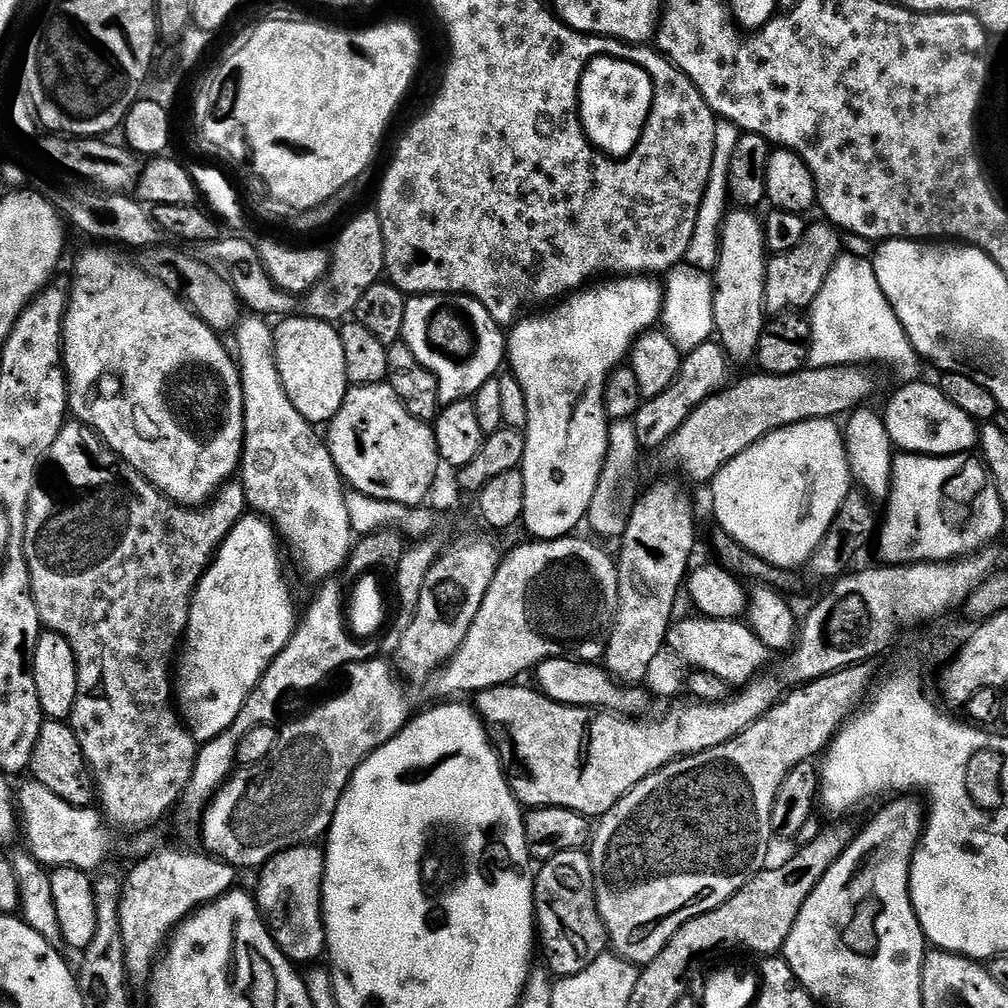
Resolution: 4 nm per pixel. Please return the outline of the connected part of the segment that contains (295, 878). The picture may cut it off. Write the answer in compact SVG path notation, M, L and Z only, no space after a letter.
M316 844L298 846L291 853L272 856L259 871L260 878L254 891L256 907L259 909L261 919L268 927L268 932L275 940L275 944L293 965L303 966L315 963L323 957L327 947L325 928L323 922L323 880L324 880L324 854L323 849Z

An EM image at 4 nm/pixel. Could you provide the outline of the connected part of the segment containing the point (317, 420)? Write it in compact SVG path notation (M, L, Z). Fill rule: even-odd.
M305 314L294 315L281 319L277 323L281 324L274 328L278 374L286 395L302 418L313 426L324 426L336 417L350 387L340 329Z

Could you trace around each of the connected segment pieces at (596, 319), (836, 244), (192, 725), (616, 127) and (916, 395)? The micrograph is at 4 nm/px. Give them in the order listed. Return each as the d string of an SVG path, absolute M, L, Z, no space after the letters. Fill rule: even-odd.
M640 274L612 278L569 295L556 306L561 308L553 307L548 310L553 312L545 316L529 315L511 325L506 336L506 364L512 367L511 375L516 377L526 396L524 461L519 467L524 482L544 482L544 466L560 466L560 450L609 450L610 419L605 411L605 385L609 376L625 363L638 337L649 331L655 320L657 323L661 319L665 293L652 280L655 279Z
M812 223L805 229L804 238L794 250L773 255L765 265L764 301L765 311L772 316L789 311L794 304L810 304L822 288L828 274L842 252L841 233L831 224Z
M256 514L245 515L220 543L192 593L188 630L174 668L174 696L178 701L179 715L197 742L220 739L220 735L238 718L246 698L256 689L270 662L274 662L276 655L288 645L296 631L298 610L296 612L292 588L284 577L279 543L277 529L267 519Z
M606 58L591 64L588 71L600 75L597 80L589 79L586 84L586 120L598 120L598 122L586 122L588 140L594 140L598 146L602 146L604 150L608 150L612 154L624 154L628 150L632 154L634 146L638 144L638 140L648 124L642 120L646 114L646 108L648 108L648 104L652 106L654 103L654 92L650 92L646 70L634 67L630 60ZM636 86L640 96L636 104L616 104L616 100L626 99L628 92L634 91Z
M908 382L893 394L882 409L884 425L901 453L920 456L962 456L978 444L978 424L954 406L935 383Z

